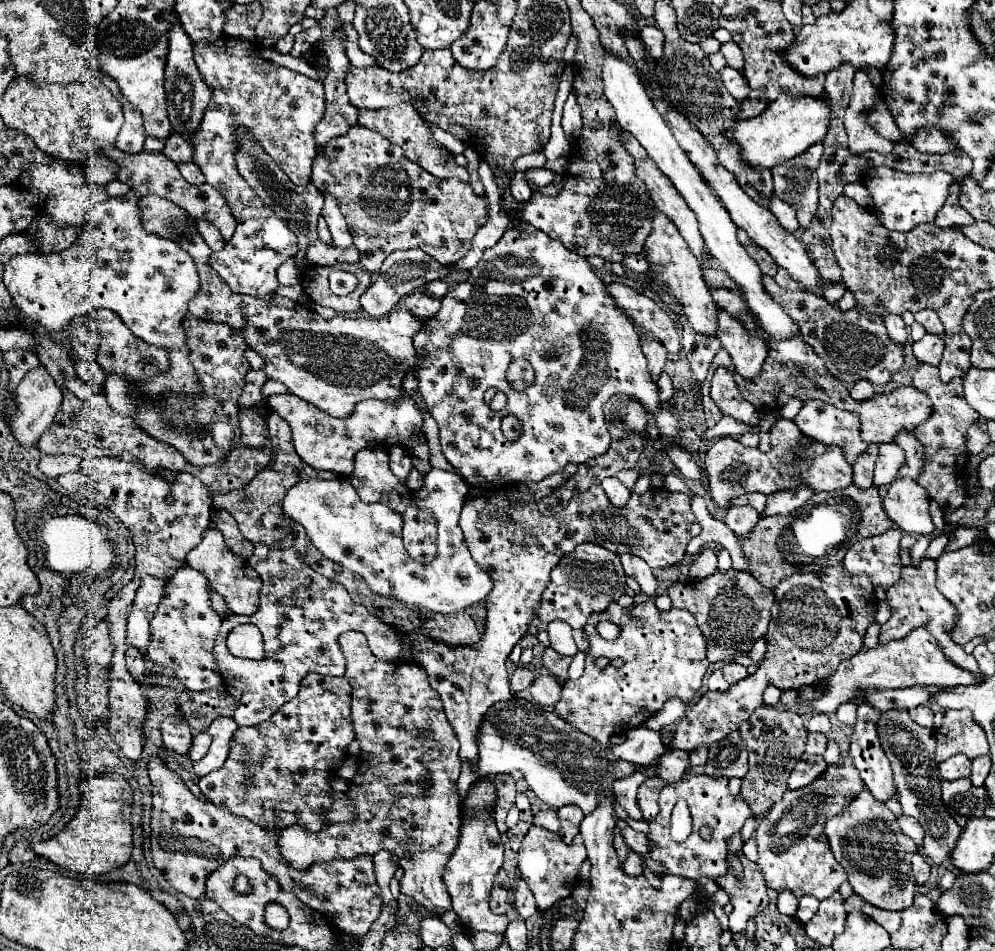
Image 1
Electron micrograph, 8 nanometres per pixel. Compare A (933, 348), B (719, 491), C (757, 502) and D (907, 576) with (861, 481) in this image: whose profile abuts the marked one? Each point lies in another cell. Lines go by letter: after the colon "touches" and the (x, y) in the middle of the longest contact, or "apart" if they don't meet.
A: apart
B: touches (852, 474)
C: apart
D: apart

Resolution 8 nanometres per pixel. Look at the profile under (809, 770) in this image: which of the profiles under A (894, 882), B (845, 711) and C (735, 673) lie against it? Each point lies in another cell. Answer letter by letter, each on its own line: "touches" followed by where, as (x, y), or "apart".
A: apart
B: apart
C: apart

